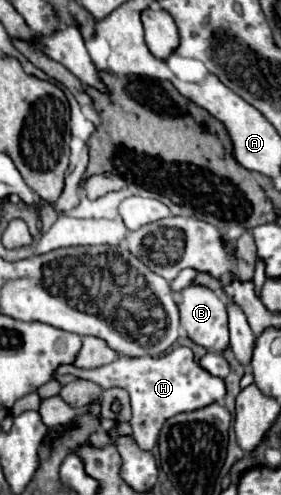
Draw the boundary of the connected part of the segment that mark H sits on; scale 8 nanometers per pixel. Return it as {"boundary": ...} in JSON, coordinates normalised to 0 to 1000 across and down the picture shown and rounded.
{"boundary":[[[651,699],[623,703],[616,711],[566,719],[566,723],[431,719],[416,727],[402,727],[395,735],[381,735],[367,743],[338,743],[338,747],[217,739],[203,756],[231,756],[231,752],[267,756],[274,764],[324,768],[324,772],[352,776],[359,784],[416,780],[416,784],[452,788],[466,800],[466,828],[473,828],[459,861],[473,869],[488,897],[509,909],[537,909],[552,901],[566,869],[580,865],[587,848],[601,848],[609,840],[623,840],[637,832],[687,832],[687,828],[708,828],[722,820],[744,820],[758,812],[794,812],[801,792],[808,792],[801,772],[786,764],[758,764],[744,752],[730,752],[687,727],[687,711],[673,703],[651,703]]]}

